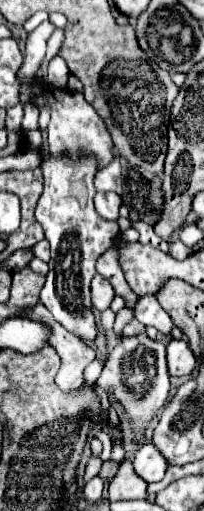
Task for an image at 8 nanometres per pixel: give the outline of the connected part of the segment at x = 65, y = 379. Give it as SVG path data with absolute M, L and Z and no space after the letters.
M38 302L28 310L22 310L22 316L42 322L52 330L48 344L54 346L61 360L60 369L55 377L57 386L66 393L74 388L80 388L84 382L84 376L82 376L84 368L96 358L96 352L86 342L82 342L80 338L74 338L74 334L62 328L62 324L54 320L54 316L46 310L46 306L42 306L42 302Z

